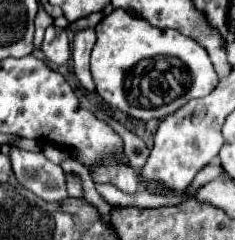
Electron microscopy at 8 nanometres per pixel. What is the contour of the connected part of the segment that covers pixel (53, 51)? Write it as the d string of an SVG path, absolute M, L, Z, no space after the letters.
M50 25L44 31L44 41L40 51L44 53L44 57L56 65L64 65L70 59L70 41L68 41L68 33L66 29L60 29L56 25Z

